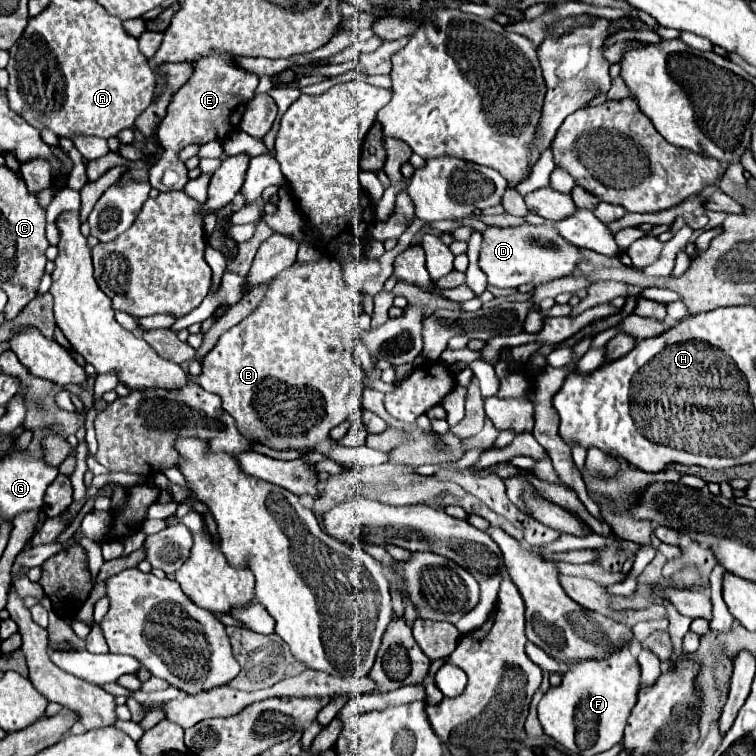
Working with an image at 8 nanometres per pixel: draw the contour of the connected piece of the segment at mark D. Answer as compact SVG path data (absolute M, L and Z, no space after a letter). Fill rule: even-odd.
M467 216L467 226L475 226L483 230L483 248L479 254L479 266L483 272L487 272L489 284L497 288L519 288L521 284L533 282L535 288L543 282L569 276L579 260L577 248L569 244L565 238L559 236L559 232L553 228L553 222L545 220L541 226L523 224L523 226L511 226L511 228L495 228L483 224L477 216ZM525 242L531 242L531 248L525 252Z

